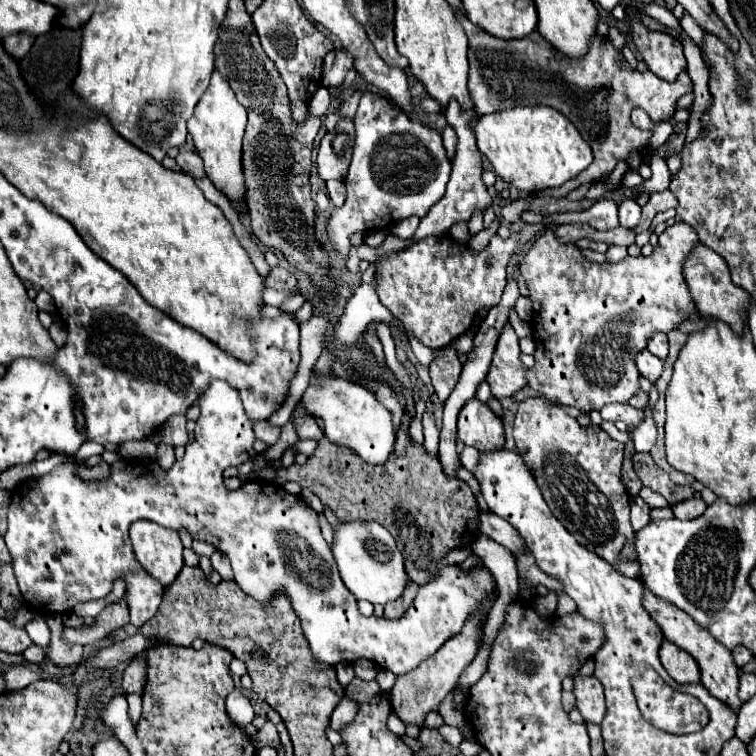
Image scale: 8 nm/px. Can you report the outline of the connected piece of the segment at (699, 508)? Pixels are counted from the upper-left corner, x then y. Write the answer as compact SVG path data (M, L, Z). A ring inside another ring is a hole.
M689 498L689 500L683 500L683 502L675 504L675 506L671 506L671 508L673 508L673 516L675 518L679 518L679 520L691 520L691 518L701 516L705 512L707 504L703 500Z

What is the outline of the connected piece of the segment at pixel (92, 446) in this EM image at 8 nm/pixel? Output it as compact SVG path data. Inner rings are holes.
M85 442L83 446L81 446L81 450L77 452L77 456L79 458L83 458L83 460L87 460L87 458L91 458L91 456L95 456L95 454L101 454L105 448L101 446L101 444L97 444L97 442Z

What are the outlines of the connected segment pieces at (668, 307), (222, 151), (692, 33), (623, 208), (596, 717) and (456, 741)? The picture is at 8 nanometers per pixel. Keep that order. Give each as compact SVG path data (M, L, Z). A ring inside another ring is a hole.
M685 222L673 224L659 234L659 244L651 256L627 256L621 262L587 262L577 246L559 244L555 234L545 232L523 256L519 270L527 282L533 302L531 324L535 330L535 366L527 372L529 388L537 390L551 402L575 406L581 412L601 410L605 404L629 402L639 390L639 370L635 356L647 348L647 340L655 332L671 332L683 320L695 316L695 302L683 280L683 264L691 248L699 244L697 232Z
M213 72L211 84L205 90L203 98L195 106L193 116L189 118L189 136L197 148L197 154L203 158L205 176L213 182L213 186L225 194L231 202L245 202L247 188L243 184L243 166L241 166L241 140L247 124L247 110L237 102L235 92L229 88L227 80Z
M684 11L683 17L680 20L680 25L686 34L694 41L694 43L700 48L701 55L703 56L703 60L705 60L705 64L709 64L707 62L707 58L705 58L705 52L702 51L703 47L703 30L698 26L698 24L693 20L693 18Z
M625 198L619 204L619 224L625 228L635 228L641 218L641 206L635 202L635 198Z
M575 676L573 694L577 698L577 708L583 714L585 722L601 724L605 716L605 696L603 684L595 676Z
M445 724L445 726L441 726L439 730L441 730L441 734L445 736L445 740L451 742L451 746L457 748L457 746L463 742L463 736L461 736L461 732L459 732L455 726L447 726L447 724Z

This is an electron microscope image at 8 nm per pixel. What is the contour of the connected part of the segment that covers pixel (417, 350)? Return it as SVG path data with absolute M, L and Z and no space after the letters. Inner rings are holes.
M407 331L406 335L409 338L411 349L418 361L423 365L429 366L435 357L435 350L423 346L417 338L415 338L412 334L409 334Z

